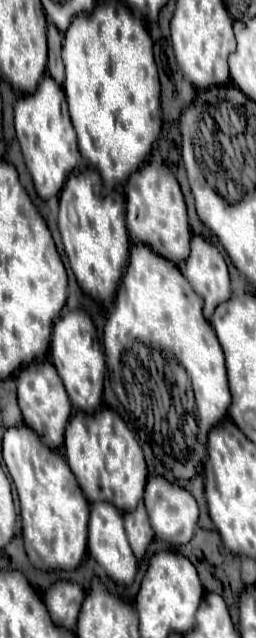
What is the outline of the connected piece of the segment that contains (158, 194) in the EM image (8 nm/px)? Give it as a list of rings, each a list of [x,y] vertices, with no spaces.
[[[145,162],[139,170],[137,176],[133,172],[133,176],[127,182],[127,228],[129,228],[129,236],[135,242],[143,242],[149,244],[157,254],[161,254],[163,258],[179,264],[185,260],[185,256],[189,256],[189,240],[191,240],[191,226],[187,220],[187,206],[183,200],[183,192],[181,186],[177,182],[177,178],[173,176],[173,172],[159,162]]]

